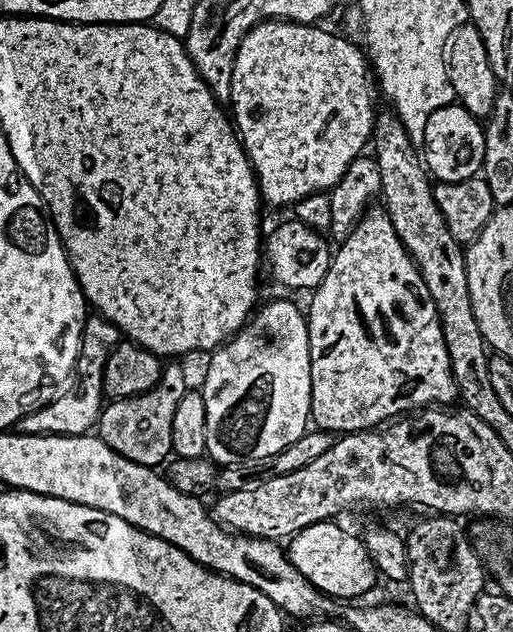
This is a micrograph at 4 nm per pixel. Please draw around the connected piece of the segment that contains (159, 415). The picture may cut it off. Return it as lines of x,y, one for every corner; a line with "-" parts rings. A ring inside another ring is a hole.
171,361
164,366
163,376
153,390
124,399
112,399
99,414
99,438
105,441
105,445
109,445
109,449
121,453
121,457
137,461
137,465
158,468
166,464
172,454
173,413
177,413
177,404
189,390
186,373
175,363
178,362

